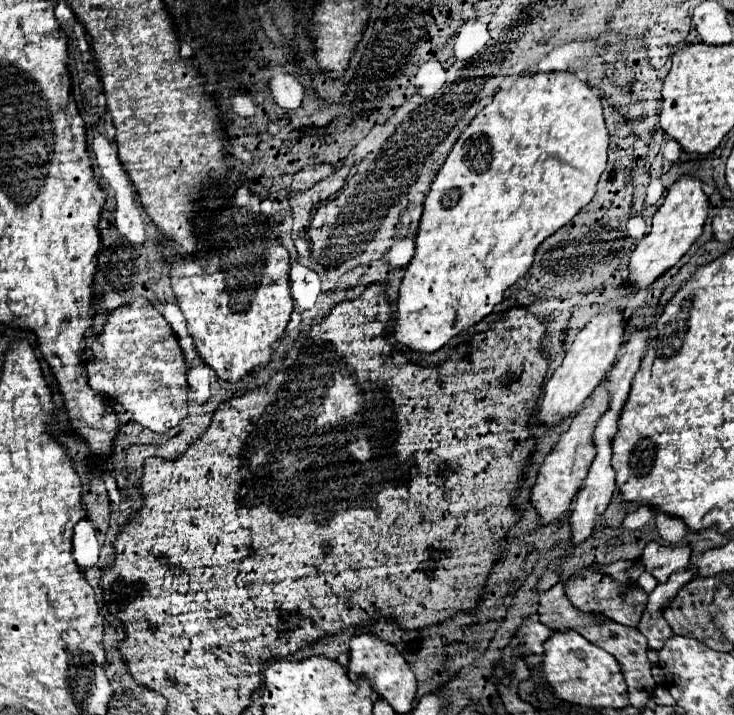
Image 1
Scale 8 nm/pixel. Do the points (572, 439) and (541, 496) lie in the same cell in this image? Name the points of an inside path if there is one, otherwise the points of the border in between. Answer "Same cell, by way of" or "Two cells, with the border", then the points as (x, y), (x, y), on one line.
Same cell, by way of (554, 465)

